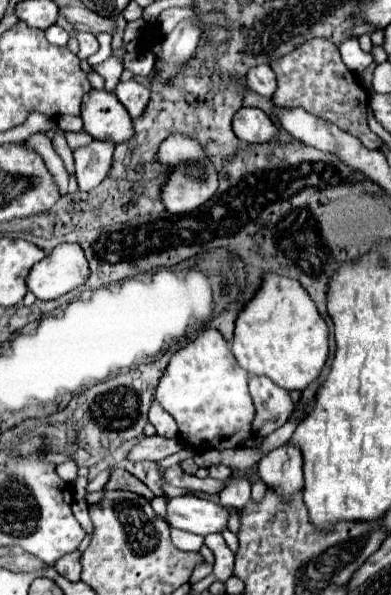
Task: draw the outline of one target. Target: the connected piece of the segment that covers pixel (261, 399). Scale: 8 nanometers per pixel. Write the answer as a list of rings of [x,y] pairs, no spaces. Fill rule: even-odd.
[[[250,377],[250,395],[256,407],[252,423],[256,435],[270,435],[282,427],[294,411],[290,393],[274,385],[268,377]]]

